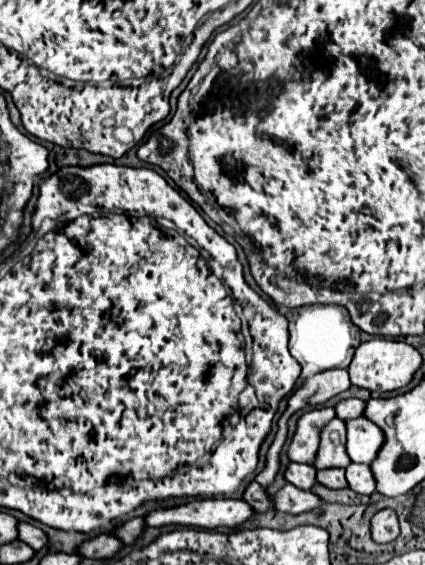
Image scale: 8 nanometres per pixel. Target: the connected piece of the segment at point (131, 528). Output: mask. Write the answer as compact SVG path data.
M133 518L133 520L127 520L125 524L117 526L113 534L115 534L123 544L133 544L133 542L141 536L143 528L145 528L145 520L143 520L143 518Z

